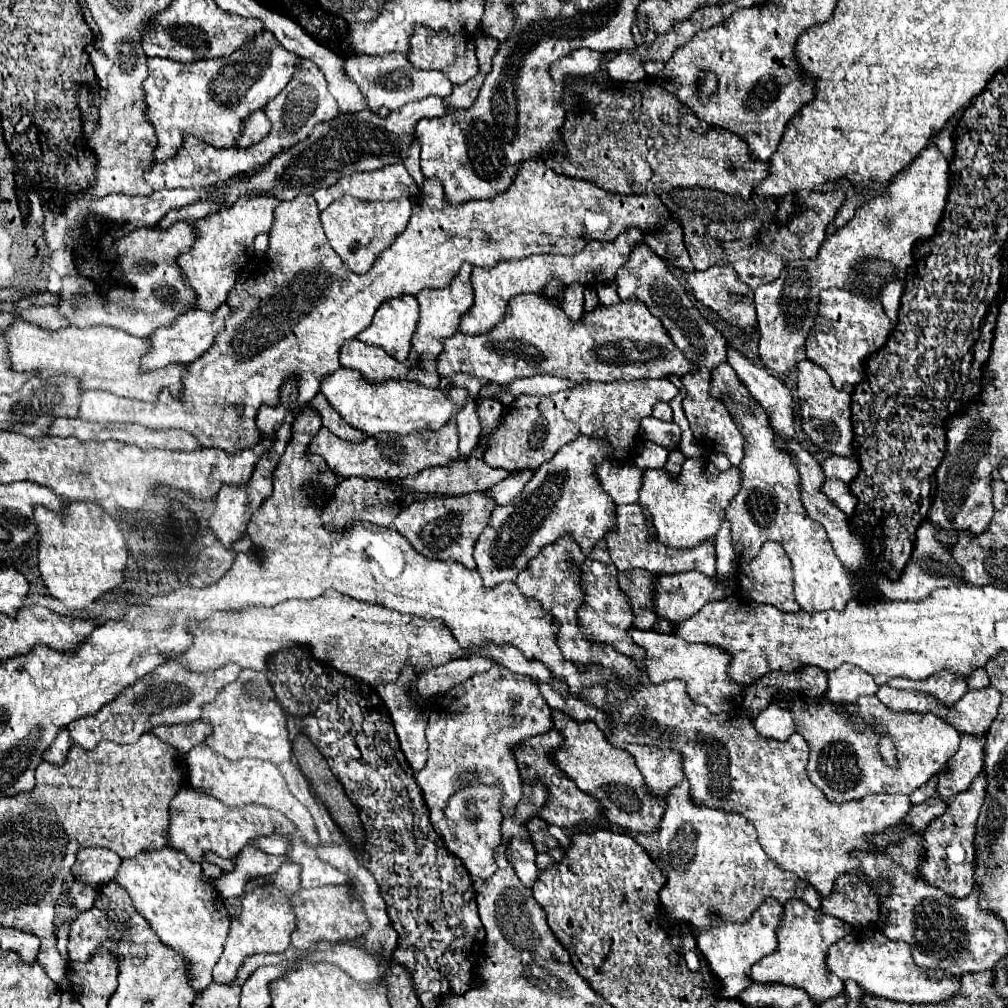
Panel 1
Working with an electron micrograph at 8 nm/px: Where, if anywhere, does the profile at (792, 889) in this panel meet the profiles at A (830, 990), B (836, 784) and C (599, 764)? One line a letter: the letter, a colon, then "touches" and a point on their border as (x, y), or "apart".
A: touches (792, 898)
B: apart
C: touches (663, 814)

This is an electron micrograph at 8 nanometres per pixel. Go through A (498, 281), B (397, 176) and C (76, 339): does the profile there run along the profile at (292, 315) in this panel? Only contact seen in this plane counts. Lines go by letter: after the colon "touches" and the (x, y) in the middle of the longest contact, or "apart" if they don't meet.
A: touches (562, 254)
B: touches (316, 202)
C: touches (158, 396)

